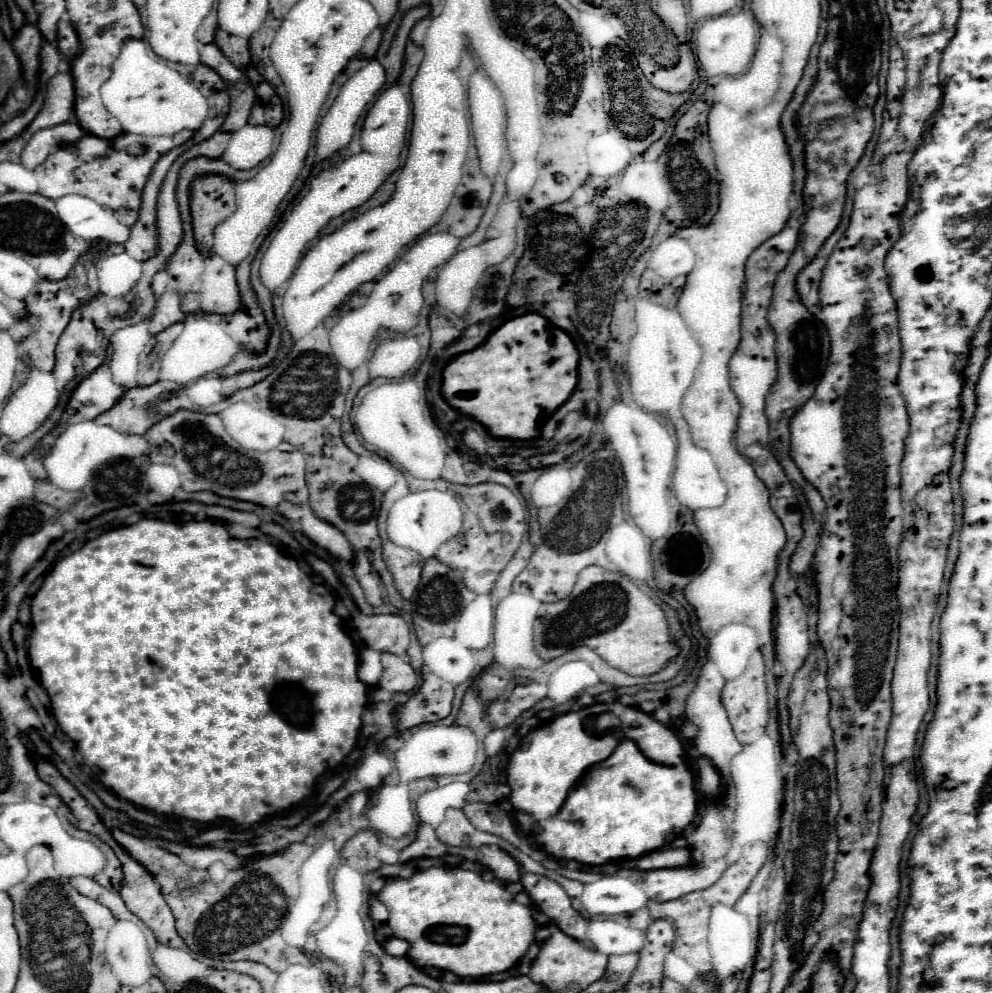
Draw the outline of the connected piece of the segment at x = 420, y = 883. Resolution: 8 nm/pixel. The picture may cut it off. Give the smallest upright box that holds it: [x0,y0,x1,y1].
[376,867,536,977]

